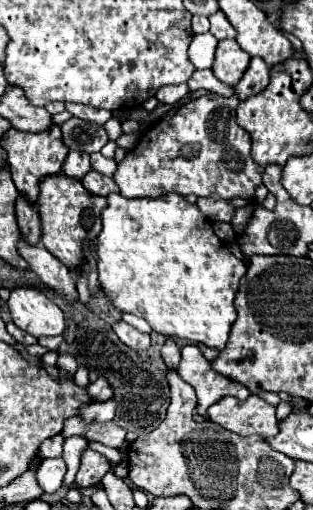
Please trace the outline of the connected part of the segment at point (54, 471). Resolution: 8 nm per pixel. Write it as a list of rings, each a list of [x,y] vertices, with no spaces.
[[[42,459],[42,463],[36,469],[38,475],[38,485],[42,487],[44,493],[54,493],[62,487],[62,477],[66,473],[64,459]]]

